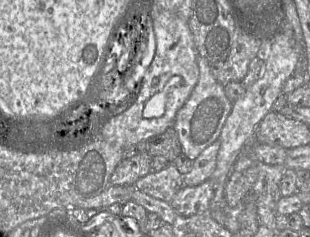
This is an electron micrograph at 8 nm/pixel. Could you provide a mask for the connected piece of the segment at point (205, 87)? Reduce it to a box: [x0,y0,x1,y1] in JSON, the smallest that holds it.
[173,54,232,161]

